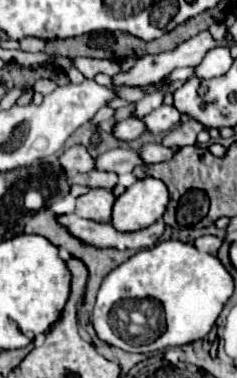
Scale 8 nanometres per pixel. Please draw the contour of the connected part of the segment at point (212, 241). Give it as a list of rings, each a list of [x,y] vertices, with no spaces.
[[[207,235],[207,237],[195,239],[193,245],[195,245],[197,249],[209,253],[209,255],[217,255],[217,251],[219,251],[219,247],[221,247],[221,239],[217,239],[217,237],[213,237],[213,235]]]

